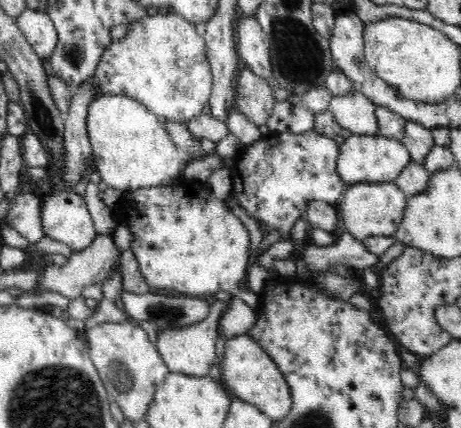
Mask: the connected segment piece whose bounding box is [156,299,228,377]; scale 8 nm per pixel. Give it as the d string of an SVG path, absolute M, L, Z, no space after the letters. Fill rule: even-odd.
M217 299L211 303L208 316L199 323L189 324L187 327L172 327L163 331L157 330L156 346L170 373L201 377L210 372L210 366L216 362L219 320L228 307L227 304L227 302Z

